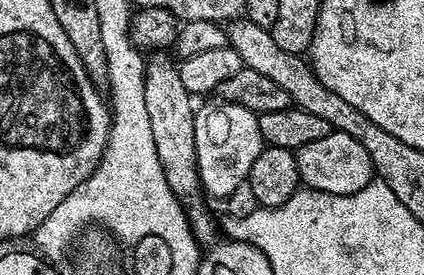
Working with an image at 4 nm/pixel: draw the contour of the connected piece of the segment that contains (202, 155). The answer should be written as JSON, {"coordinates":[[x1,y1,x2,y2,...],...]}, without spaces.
{"coordinates":[[240,110,233,118,224,118,221,122,196,120,191,125,196,144,196,171,200,173,203,193,209,199,226,199,234,188,238,188,238,184,248,181,250,168,254,168,254,160,258,160,266,145,260,131,259,117,248,110]]}

